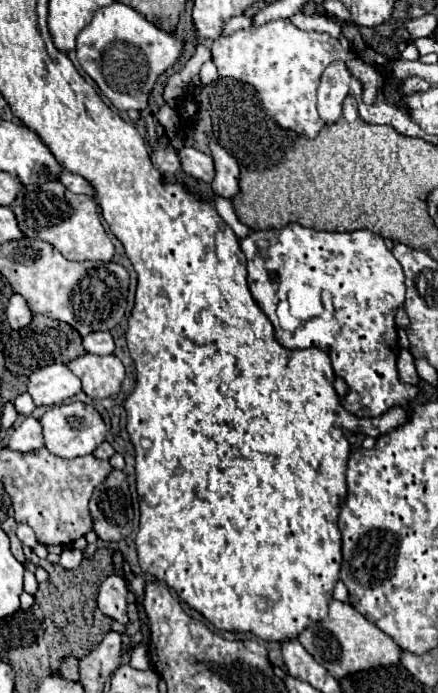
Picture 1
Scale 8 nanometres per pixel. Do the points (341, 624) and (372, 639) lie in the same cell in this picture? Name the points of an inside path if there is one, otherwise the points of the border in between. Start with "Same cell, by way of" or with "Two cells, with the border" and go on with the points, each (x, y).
Same cell, by way of (356, 634)

